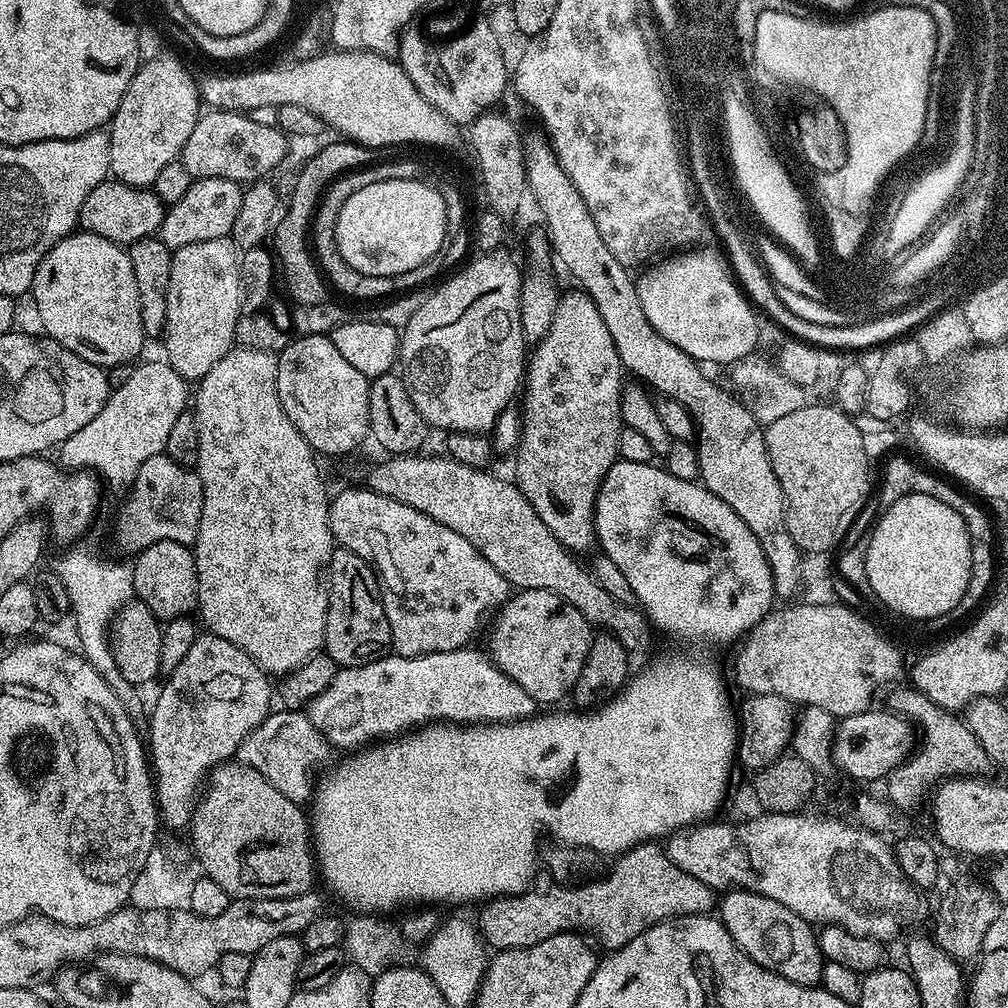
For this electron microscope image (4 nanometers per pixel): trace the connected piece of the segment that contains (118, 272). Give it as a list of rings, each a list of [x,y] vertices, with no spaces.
[[[76,230],[70,236],[63,236],[42,258],[34,274],[31,296],[40,315],[40,324],[48,331],[45,333],[66,350],[78,354],[78,358],[99,368],[107,370],[115,364],[135,361],[135,356],[144,348],[146,337],[140,313],[138,282],[134,282],[134,266],[121,245],[98,234]]]

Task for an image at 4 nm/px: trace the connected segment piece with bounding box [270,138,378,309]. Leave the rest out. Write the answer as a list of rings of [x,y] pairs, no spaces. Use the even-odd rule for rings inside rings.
[[[337,139],[337,144],[328,144],[320,148],[312,156],[312,161],[300,172],[296,185],[292,188],[292,197],[286,200],[286,209],[282,222],[276,227],[270,241],[274,249],[275,259],[278,261],[279,271],[284,274],[284,284],[292,295],[292,300],[301,309],[306,306],[316,306],[325,303],[329,299],[330,285],[323,267],[316,265],[312,257],[313,245],[310,243],[310,229],[318,215],[316,207],[322,204],[324,191],[334,180],[341,176],[371,165],[377,159],[377,149],[368,148],[366,145],[352,143],[349,139]],[[376,156],[376,157],[375,157]],[[276,247],[276,248],[275,248]]]

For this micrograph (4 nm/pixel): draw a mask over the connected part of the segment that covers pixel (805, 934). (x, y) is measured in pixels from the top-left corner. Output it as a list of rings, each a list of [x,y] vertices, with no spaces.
[[[734,888],[719,897],[718,919],[741,950],[766,970],[790,978],[790,982],[813,986],[821,983],[820,975],[826,969],[826,961],[820,952],[817,933],[813,925],[794,914],[794,910],[786,910],[782,902],[774,902],[774,898],[749,892],[746,888]]]

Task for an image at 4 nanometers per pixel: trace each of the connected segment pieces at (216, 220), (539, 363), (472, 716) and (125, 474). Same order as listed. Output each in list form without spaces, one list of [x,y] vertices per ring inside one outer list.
[[[226,178],[193,179],[190,190],[186,190],[186,195],[183,198],[178,198],[178,202],[174,202],[165,211],[158,238],[167,248],[175,250],[182,246],[190,246],[194,242],[210,242],[210,238],[231,237],[234,218],[238,218],[238,206],[242,206],[243,197],[241,185],[235,180]]]
[[[582,290],[576,292],[568,292],[559,297],[556,305],[556,313],[550,322],[550,330],[535,345],[536,348],[531,349],[530,359],[526,364],[526,379],[522,384],[522,397],[524,396],[524,408],[522,407],[522,423],[520,425],[520,443],[514,449],[514,457],[516,456],[516,476],[514,475],[514,483],[519,488],[521,494],[530,502],[530,506],[534,506],[534,514],[538,514],[538,518],[542,518],[542,522],[546,522],[546,530],[550,530],[550,534],[554,534],[554,538],[558,538],[558,542],[562,547],[567,548],[573,554],[581,554],[580,552],[591,553],[597,547],[596,539],[596,499],[600,493],[602,482],[606,478],[606,474],[611,470],[612,465],[616,463],[620,451],[618,450],[618,438],[622,421],[620,417],[620,400],[622,393],[622,383],[620,379],[626,376],[626,369],[620,363],[618,358],[618,350],[614,346],[614,338],[610,338],[610,330],[606,330],[606,322],[602,322],[602,314],[598,314],[598,310],[594,306],[594,302]]]
[[[465,646],[449,652],[435,652],[425,656],[397,656],[389,654],[380,660],[357,668],[340,668],[334,682],[318,694],[306,709],[313,726],[320,731],[333,749],[360,750],[372,746],[375,740],[391,741],[417,728],[437,722],[453,726],[469,724],[509,724],[511,720],[526,720],[537,711],[536,701],[514,682],[483,651],[471,652]]]
[[[167,362],[136,366],[122,386],[111,389],[102,410],[98,410],[82,430],[70,434],[70,438],[59,445],[59,463],[68,470],[87,470],[112,488],[131,489],[138,470],[142,470],[142,462],[164,452],[170,429],[189,407],[188,388],[185,380]]]

